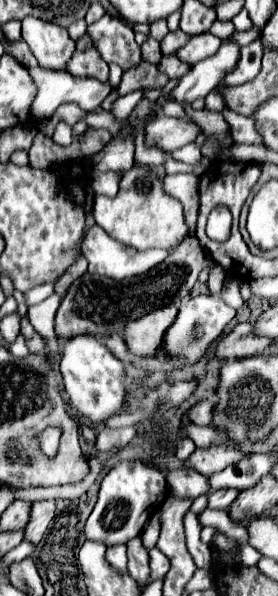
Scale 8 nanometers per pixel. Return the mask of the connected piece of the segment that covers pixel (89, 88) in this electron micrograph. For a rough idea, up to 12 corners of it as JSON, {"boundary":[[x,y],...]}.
{"boundary":[[28,68],[38,96],[32,116],[52,116],[74,102],[100,106],[110,84],[70,72]]}

